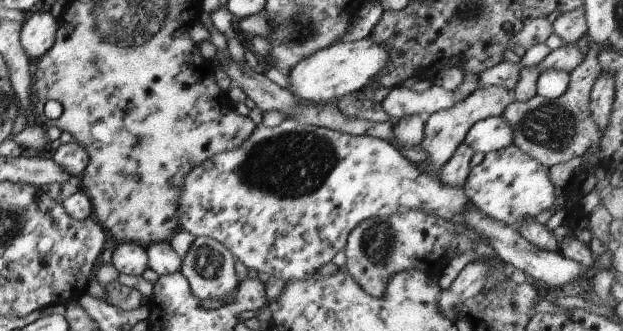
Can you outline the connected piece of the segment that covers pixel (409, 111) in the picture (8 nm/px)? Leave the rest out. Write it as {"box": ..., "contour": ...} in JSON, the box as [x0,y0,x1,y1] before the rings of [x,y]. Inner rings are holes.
{"box":[381,73,478,119],"contour":[[[463,73],[463,81],[452,91],[441,86],[430,85],[421,92],[415,92],[396,85],[386,94],[381,108],[389,115],[402,119],[406,115],[429,116],[436,111],[452,107],[478,88],[478,74]]]}

